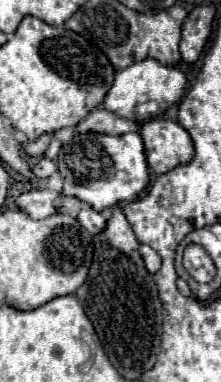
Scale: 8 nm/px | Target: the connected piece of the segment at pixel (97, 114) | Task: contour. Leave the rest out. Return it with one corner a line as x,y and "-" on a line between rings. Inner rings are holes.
95,108
83,122
79,122
79,126
75,126
75,134
83,134
83,132
97,132
97,134
125,134
125,132
137,132
139,124
117,118
115,114
103,110
103,108

